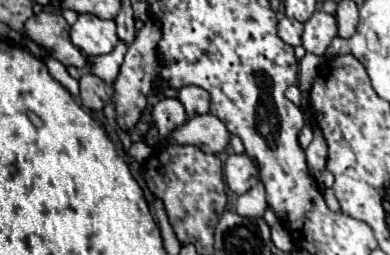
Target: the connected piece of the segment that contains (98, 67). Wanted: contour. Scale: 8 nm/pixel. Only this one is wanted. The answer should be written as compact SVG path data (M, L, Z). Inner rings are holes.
M117 42L115 50L107 56L93 56L89 58L91 60L91 72L99 78L103 78L107 82L107 86L113 84L117 72L119 72L119 66L123 62L123 56L127 52L127 44L125 42Z

